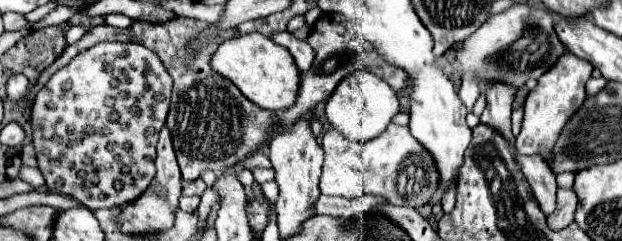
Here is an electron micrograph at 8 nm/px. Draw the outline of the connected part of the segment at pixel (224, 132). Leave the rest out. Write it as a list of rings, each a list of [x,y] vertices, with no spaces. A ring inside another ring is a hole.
[[[174,17],[174,19],[166,21],[166,23],[134,21],[132,27],[128,27],[128,29],[114,29],[114,27],[108,27],[108,25],[92,27],[78,43],[66,47],[66,51],[48,69],[44,69],[40,73],[38,83],[30,89],[26,99],[32,101],[34,95],[52,77],[54,71],[62,69],[78,53],[82,53],[82,51],[98,45],[98,43],[104,43],[104,41],[140,43],[140,45],[152,49],[162,59],[166,71],[174,79],[174,91],[172,91],[172,103],[170,103],[166,127],[170,129],[170,135],[172,135],[172,145],[174,145],[176,159],[178,159],[178,165],[180,165],[180,171],[182,171],[182,179],[184,181],[194,181],[206,169],[210,169],[214,173],[220,173],[222,169],[236,165],[238,161],[246,159],[250,153],[256,153],[262,145],[266,145],[268,133],[274,133],[278,129],[278,125],[280,125],[280,121],[272,113],[266,113],[266,109],[258,109],[258,105],[254,105],[252,101],[246,101],[246,97],[242,97],[240,89],[234,83],[222,79],[210,67],[210,59],[212,59],[214,51],[218,49],[218,45],[222,41],[230,39],[230,37],[236,37],[234,29],[216,35],[210,41],[210,47],[202,47],[202,49],[196,51],[198,53],[196,57],[188,53],[188,49],[186,49],[188,43],[192,43],[194,37],[198,37],[208,25],[210,23],[198,21],[198,19]],[[196,99],[202,101],[200,109],[196,109]]]

